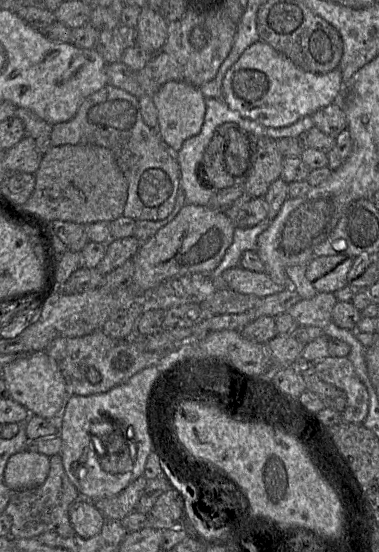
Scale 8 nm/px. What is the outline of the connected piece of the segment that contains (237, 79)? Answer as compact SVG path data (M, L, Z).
M259 40L250 45L226 72L222 81L222 99L231 110L243 117L268 127L286 127L334 102L339 101L343 105L343 89L342 74L338 68L325 74L304 71L269 44Z

